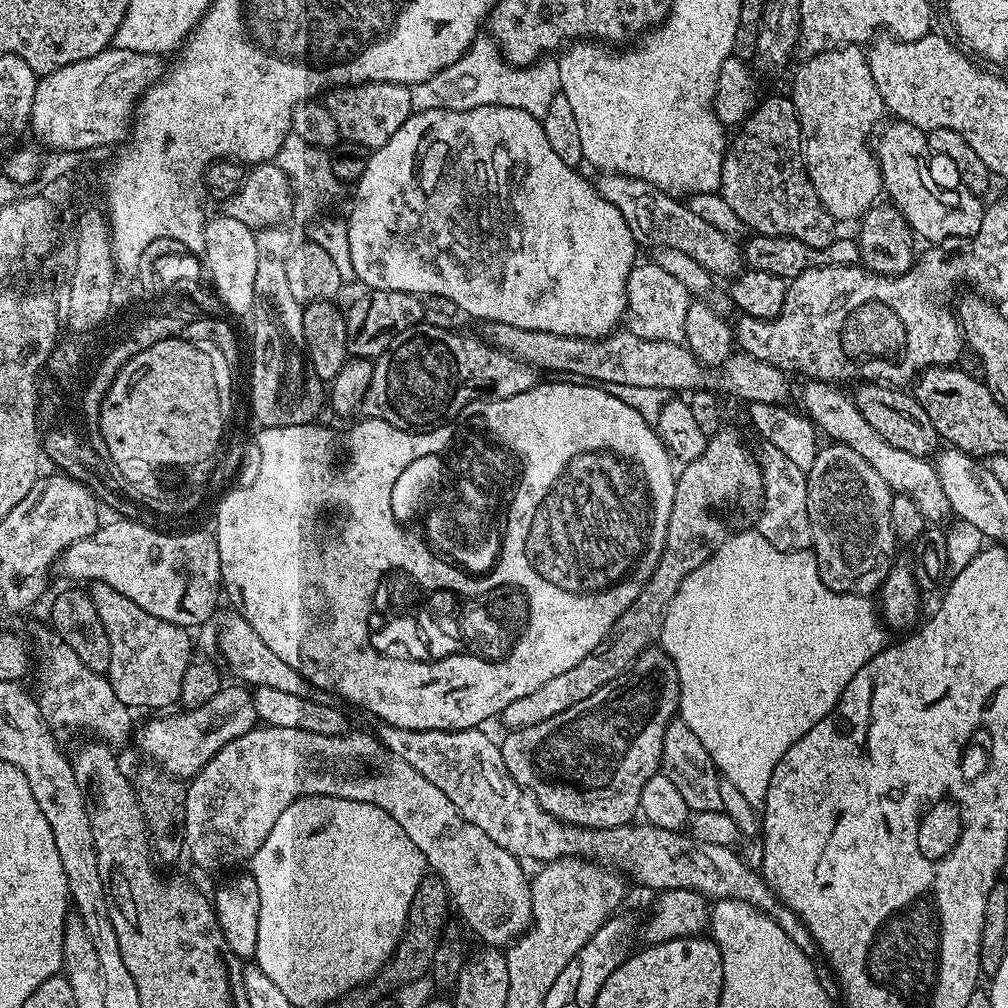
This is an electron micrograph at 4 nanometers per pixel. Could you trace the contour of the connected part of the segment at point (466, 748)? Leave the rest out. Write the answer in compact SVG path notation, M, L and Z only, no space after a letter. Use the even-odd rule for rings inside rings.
M483 729L412 730L412 760L406 764L413 766L437 786L454 803L462 818L466 818L492 842L497 842L498 846L519 859L528 858L545 864L566 856L593 857L595 861L617 866L621 873L634 877L636 881L654 889L654 892L690 889L716 900L748 901L778 922L778 926L785 930L795 945L805 950L813 947L808 925L802 923L764 879L760 881L760 892L764 892L764 896L756 896L756 892L748 888L748 876L755 876L758 870L747 865L733 847L702 843L683 831L647 822L629 822L612 828L563 823L543 810L534 795L510 775L502 758L500 744L494 742Z

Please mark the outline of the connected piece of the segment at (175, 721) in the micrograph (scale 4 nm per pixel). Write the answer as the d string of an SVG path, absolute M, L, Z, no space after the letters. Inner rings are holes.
M232 682L229 688L228 685L222 686L218 694L202 706L181 713L181 716L168 716L165 720L152 720L145 726L144 732L137 731L134 736L137 746L149 756L147 759L152 764L159 765L176 778L198 775L219 748L258 724L253 693L236 682Z

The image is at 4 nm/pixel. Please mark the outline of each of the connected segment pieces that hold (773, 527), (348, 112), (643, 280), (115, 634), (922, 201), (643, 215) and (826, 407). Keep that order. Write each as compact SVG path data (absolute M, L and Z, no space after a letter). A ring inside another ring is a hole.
M770 443L758 452L761 478L764 483L764 502L759 515L755 517L755 531L761 532L775 548L783 552L804 550L812 543L812 523L808 517L808 478L805 469L794 466L782 450Z
M394 82L350 84L343 88L333 88L323 97L322 103L330 110L330 118L334 118L341 137L350 143L360 144L365 150L380 148L407 122L414 111L412 88Z
M651 262L642 264L633 267L628 279L627 331L638 334L638 338L684 344L690 293L686 290L686 286L682 286L682 282L678 282L678 278L666 274L666 270L662 270L662 266Z
M96 582L91 588L91 600L110 640L110 666L106 675L110 686L114 686L114 694L122 698L129 710L175 705L182 690L182 674L186 674L186 666L194 659L189 629L146 614L142 606L134 606L114 586Z
M896 120L884 132L884 137L880 140L880 148L878 147L878 159L880 162L880 172L882 175L882 184L888 192L891 201L896 204L908 219L913 233L917 237L925 236L928 242L944 242L940 240L948 240L951 236L964 236L970 238L982 226L982 218L984 217L985 205L980 204L981 197L977 193L970 191L965 187L943 188L940 185L938 177L932 173L932 160L934 161L934 153L928 145L928 137L925 129L916 128L913 124L907 124L905 120Z
M603 173L599 178L600 180L597 179L596 182L597 188L607 201L620 209L625 209L626 203L631 200L630 220L635 231L642 238L644 236L652 242L655 247L681 250L682 253L689 254L690 258L716 278L720 276L733 278L740 275L746 268L741 245L738 246L738 242L733 237L714 228L712 224L708 224L700 216L694 214L687 203L681 199L662 191L652 183L634 179L631 176Z
M815 379L805 386L803 411L810 417L813 425L823 435L825 432L829 441L858 450L858 454L862 454L862 458L866 458L866 462L870 462L870 466L878 470L893 493L909 496L914 498L914 502L918 502L925 521L940 522L936 520L944 520L950 516L946 490L942 488L935 463L922 456L906 454L906 450L898 450L898 446L890 446L890 442L886 442L886 438L882 438L882 434L878 434L878 430L874 430L874 426L870 426L870 422L866 422L866 418L856 409L855 399L849 393L847 396L840 388L843 387Z

